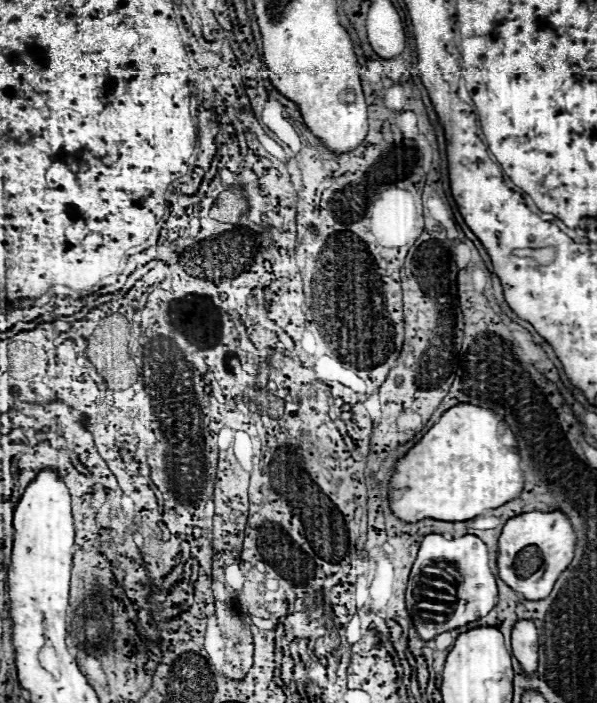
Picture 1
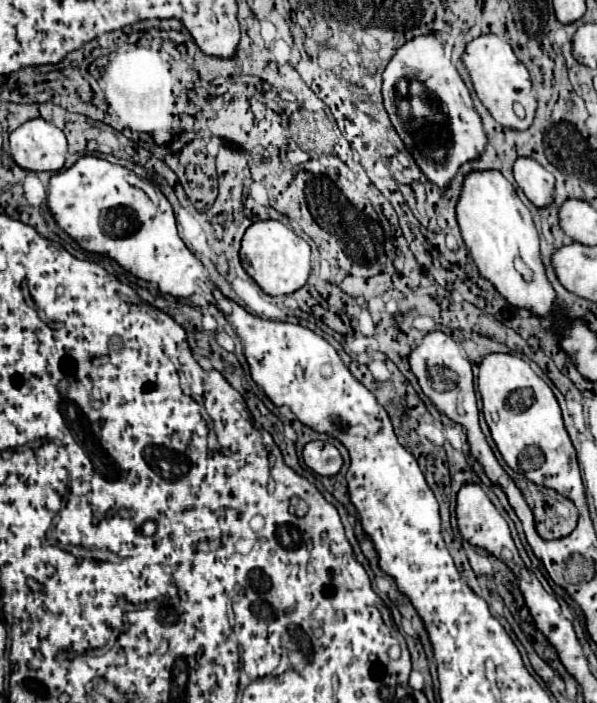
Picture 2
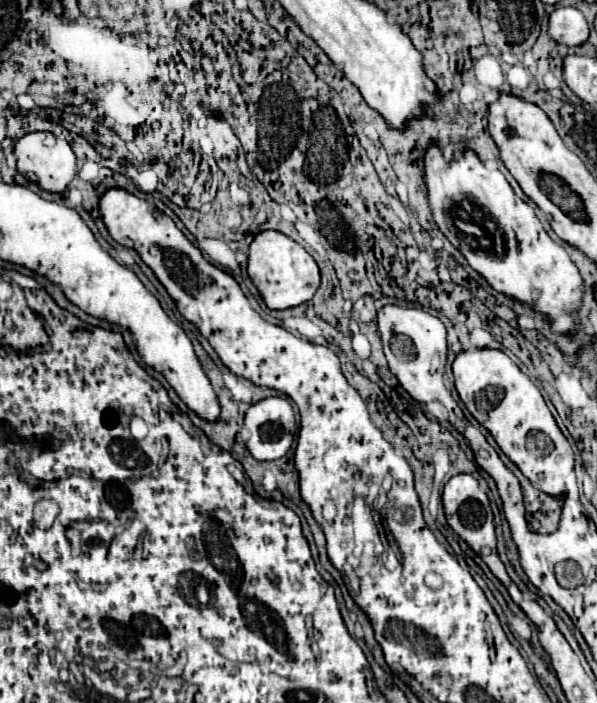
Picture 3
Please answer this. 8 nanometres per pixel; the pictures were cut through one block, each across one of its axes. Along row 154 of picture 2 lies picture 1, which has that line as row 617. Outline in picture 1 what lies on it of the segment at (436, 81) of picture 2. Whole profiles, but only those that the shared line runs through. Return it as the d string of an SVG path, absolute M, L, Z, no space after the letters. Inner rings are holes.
M428 534L422 544L420 544L420 552L418 552L418 558L412 566L412 574L410 574L410 582L408 582L408 596L406 596L406 604L408 604L408 612L416 624L416 630L418 634L422 636L422 640L432 640L436 634L442 634L442 632L448 632L448 630L454 630L454 628L460 628L472 620L478 620L482 616L486 616L494 604L496 604L496 598L498 598L498 588L496 588L496 578L488 566L488 546L474 534L466 534L466 536L460 536L460 538L454 538L454 540L446 540L444 536L440 534ZM426 566L434 566L438 570L442 570L440 578L446 578L448 584L452 584L452 592L442 592L442 594L454 594L452 600L432 600L432 610L420 610L418 604L424 602L426 598L418 598L414 594L414 590L418 588L418 578L424 574L422 570ZM440 606L444 608L442 610L442 618L446 618L444 622L438 622L442 620L440 616L434 620L434 618L428 618L432 612L440 612Z

